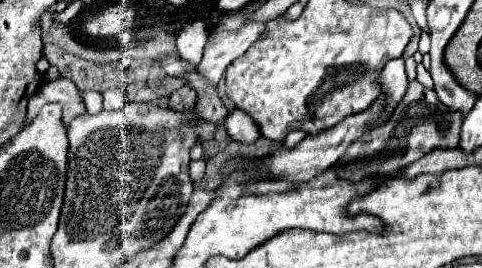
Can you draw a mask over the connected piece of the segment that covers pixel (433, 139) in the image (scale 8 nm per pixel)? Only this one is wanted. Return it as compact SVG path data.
M410 81L408 93L394 111L392 119L382 127L358 137L334 163L336 175L338 179L346 179L352 183L378 175L394 175L394 171L398 173L398 169L404 169L432 149L456 149L460 127L462 117L448 107L442 107L442 103L438 103L438 97L434 95L434 89L428 89L418 81Z

